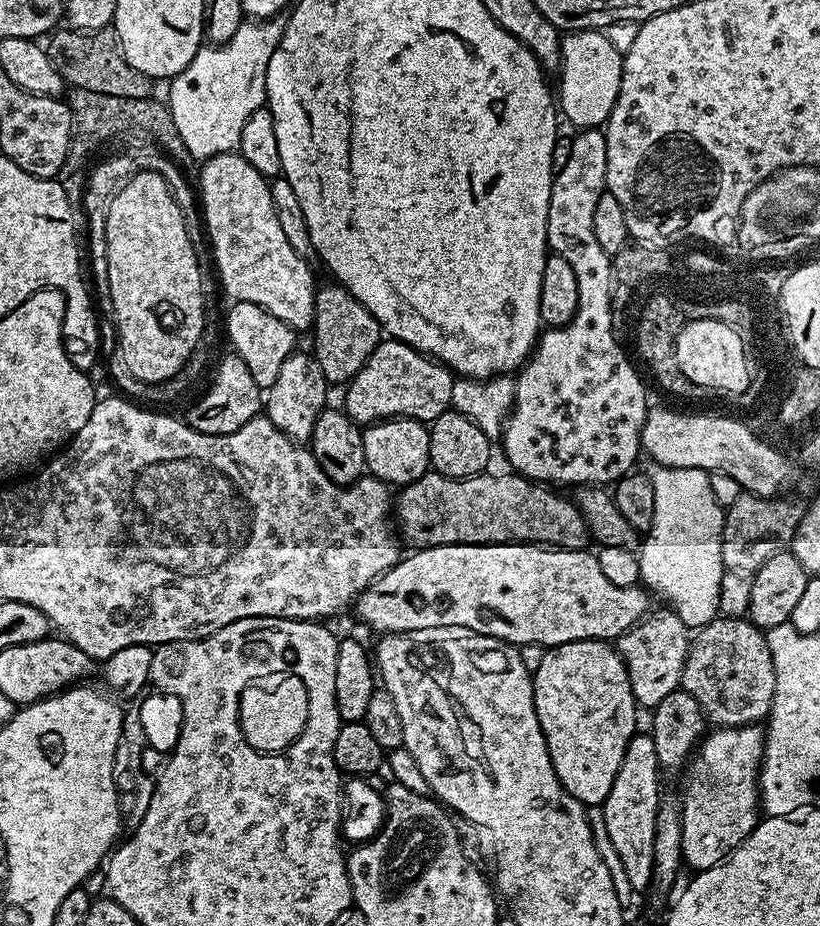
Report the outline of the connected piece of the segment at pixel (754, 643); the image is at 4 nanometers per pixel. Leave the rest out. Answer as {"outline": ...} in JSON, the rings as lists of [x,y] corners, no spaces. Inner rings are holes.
{"outline":[[[717,616],[689,641],[680,688],[697,699],[711,725],[737,728],[761,723],[771,713],[777,690],[767,635],[749,619]]]}

